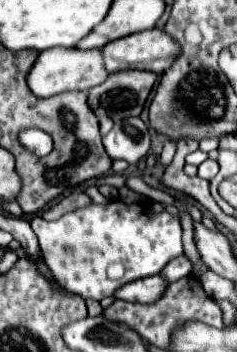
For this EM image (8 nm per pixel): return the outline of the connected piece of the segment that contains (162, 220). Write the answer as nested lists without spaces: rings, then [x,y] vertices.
[[[111,200],[107,204],[89,204],[53,222],[35,216],[31,228],[39,238],[43,262],[53,278],[81,298],[103,300],[113,296],[119,286],[159,274],[169,260],[187,256],[179,218],[167,212],[155,214],[149,202],[125,204],[123,200]]]

